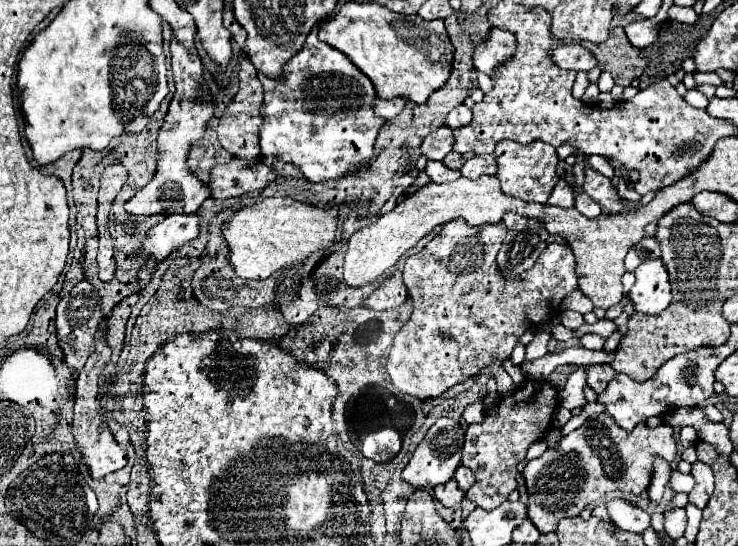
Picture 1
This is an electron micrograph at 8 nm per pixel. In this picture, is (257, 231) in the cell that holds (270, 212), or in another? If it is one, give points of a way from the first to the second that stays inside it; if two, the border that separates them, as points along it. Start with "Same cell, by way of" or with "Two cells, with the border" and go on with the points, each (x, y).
Same cell, by way of (259, 218)

